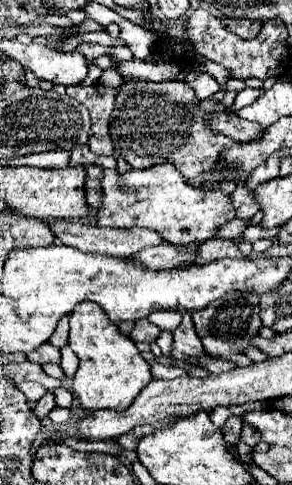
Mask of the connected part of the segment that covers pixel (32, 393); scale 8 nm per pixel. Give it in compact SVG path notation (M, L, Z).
M22 382L20 384L20 390L24 392L24 396L30 400L30 402L38 402L48 390L42 386L42 384L38 384L38 382Z

